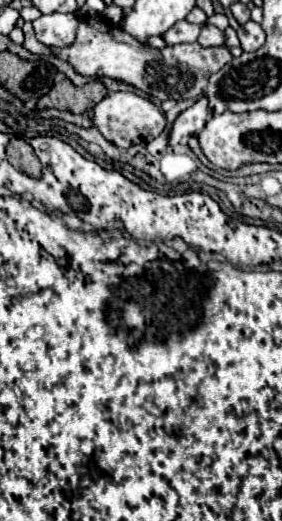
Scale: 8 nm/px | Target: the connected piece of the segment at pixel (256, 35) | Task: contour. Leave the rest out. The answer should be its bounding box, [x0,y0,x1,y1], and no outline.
[236,20,266,52]

